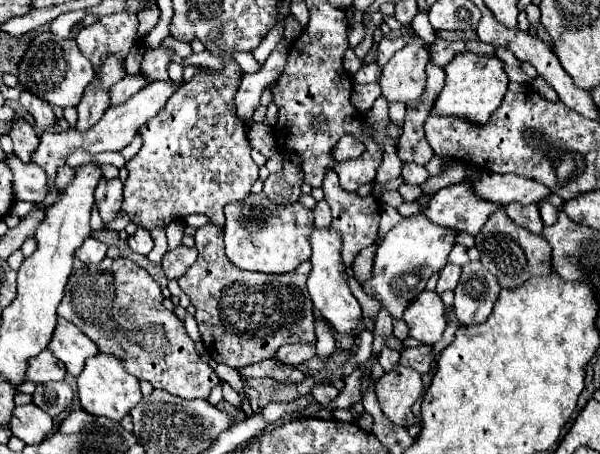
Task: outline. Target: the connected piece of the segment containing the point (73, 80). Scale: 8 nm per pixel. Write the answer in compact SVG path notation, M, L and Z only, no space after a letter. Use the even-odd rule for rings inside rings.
M41 31L35 39L31 39L29 47L25 49L19 61L17 77L19 77L19 85L25 91L31 91L35 97L45 99L49 105L57 105L65 109L65 107L77 107L83 89L91 83L95 71L91 67L91 61L83 57L83 53L79 51L73 39L61 39L51 31Z

